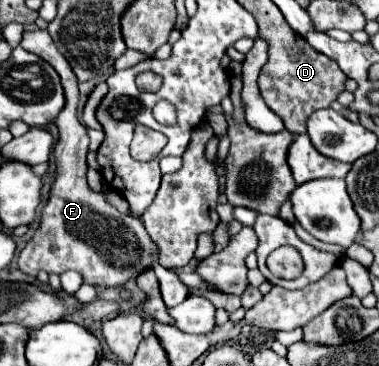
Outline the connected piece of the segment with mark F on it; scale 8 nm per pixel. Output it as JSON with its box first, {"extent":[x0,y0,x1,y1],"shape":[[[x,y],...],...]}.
{"extent":[19,30,159,286],"shape":[[[47,30],[25,32],[21,48],[37,54],[57,70],[65,92],[65,106],[55,120],[59,128],[59,142],[53,152],[57,162],[57,180],[51,188],[49,204],[43,210],[39,228],[19,254],[19,270],[31,278],[37,278],[39,270],[45,270],[47,274],[63,274],[67,270],[75,270],[85,278],[87,284],[123,286],[127,280],[137,278],[139,272],[153,268],[151,250],[159,254],[159,248],[149,238],[141,220],[121,214],[115,206],[107,202],[105,192],[95,192],[87,186],[85,156],[89,150],[89,136],[87,128],[79,120],[77,78],[67,60],[55,48],[49,32]]]}

